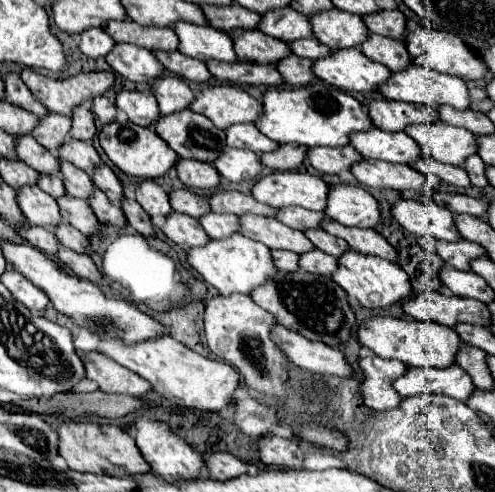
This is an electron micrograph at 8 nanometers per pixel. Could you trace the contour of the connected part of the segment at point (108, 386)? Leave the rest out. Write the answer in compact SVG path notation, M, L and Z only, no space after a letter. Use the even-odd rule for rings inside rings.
M80 352L86 364L86 376L94 380L102 392L108 394L128 394L128 396L146 396L152 390L152 384L138 376L136 372L120 366L112 358L100 352Z

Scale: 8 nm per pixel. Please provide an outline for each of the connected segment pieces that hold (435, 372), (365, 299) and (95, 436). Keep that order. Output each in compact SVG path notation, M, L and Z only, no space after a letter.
M450 364L446 368L408 368L392 384L394 390L404 398L434 392L466 402L474 390L474 384L470 384L470 376L466 376L466 372L462 372L462 368L458 368L456 364Z
M348 248L340 258L338 258L338 266L332 274L332 280L342 286L350 296L358 298L358 302L366 308L384 308L392 302L402 302L406 298L410 298L412 294L412 286L408 280L408 274L394 262L378 258L378 256L368 256L368 254L360 254L352 248Z
M68 420L58 428L60 456L76 472L108 474L108 476L138 476L150 472L150 464L140 454L134 438L114 424L78 424Z

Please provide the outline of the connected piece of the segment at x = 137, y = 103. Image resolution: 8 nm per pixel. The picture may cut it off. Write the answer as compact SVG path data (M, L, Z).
M120 90L116 92L116 106L126 112L128 120L138 126L152 126L152 122L160 116L158 104L150 92L136 90Z

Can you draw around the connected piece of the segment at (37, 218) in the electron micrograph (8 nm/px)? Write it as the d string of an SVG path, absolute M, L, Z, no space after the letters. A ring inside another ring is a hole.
M20 186L16 188L16 198L22 214L30 224L36 226L46 226L46 228L56 228L60 224L60 210L56 200L42 192L38 186Z

